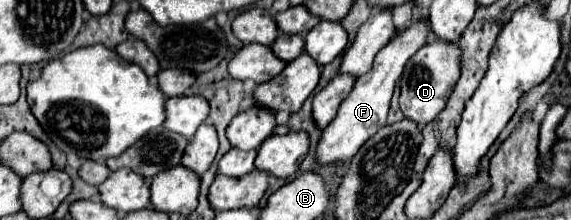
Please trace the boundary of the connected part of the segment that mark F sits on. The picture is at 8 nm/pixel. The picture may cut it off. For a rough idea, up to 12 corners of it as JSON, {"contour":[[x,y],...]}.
{"contour":[[428,18],[400,30],[322,132],[318,160],[348,162],[386,124]]}

